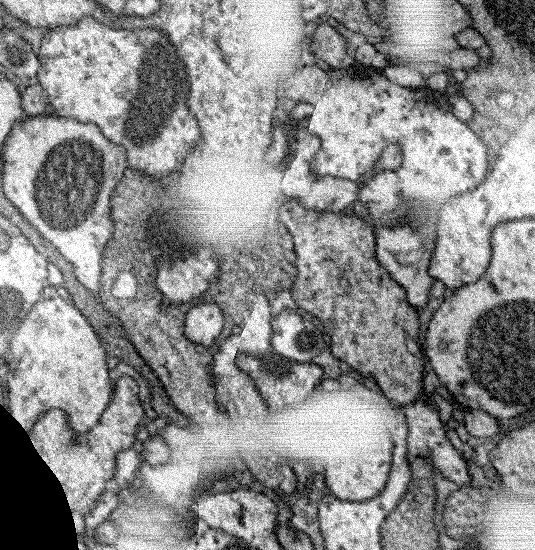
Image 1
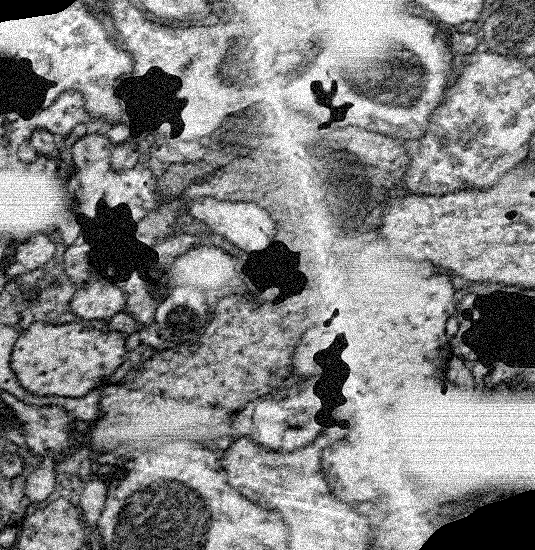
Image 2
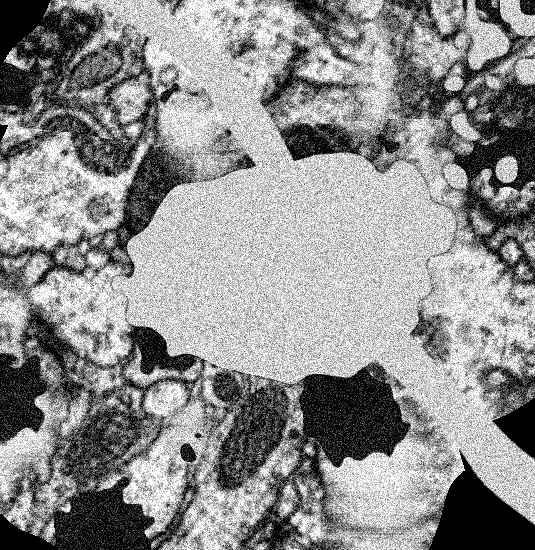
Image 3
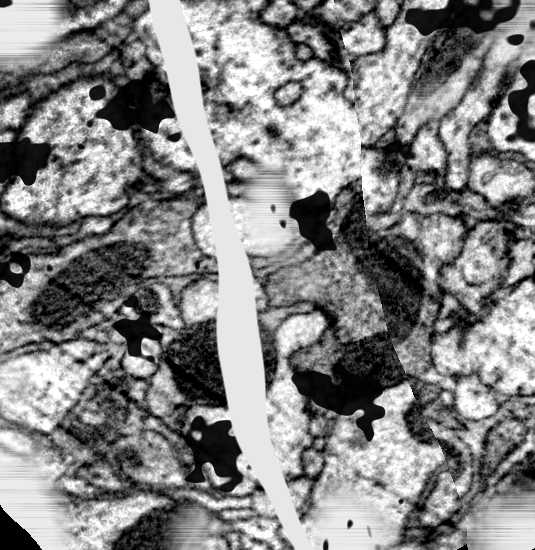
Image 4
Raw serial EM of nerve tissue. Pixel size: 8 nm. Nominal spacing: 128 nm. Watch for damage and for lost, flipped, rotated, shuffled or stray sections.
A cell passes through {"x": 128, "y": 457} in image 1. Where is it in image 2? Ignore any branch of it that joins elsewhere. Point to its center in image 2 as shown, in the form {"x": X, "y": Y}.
{"x": 122, "y": 131}

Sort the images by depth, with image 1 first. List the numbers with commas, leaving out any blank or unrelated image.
1, 2, 3, 4

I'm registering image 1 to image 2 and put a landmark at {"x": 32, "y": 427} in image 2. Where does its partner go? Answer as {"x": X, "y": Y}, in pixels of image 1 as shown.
{"x": 419, "y": 488}

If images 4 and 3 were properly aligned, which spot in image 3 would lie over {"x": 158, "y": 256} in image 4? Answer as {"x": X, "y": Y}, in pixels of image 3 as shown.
{"x": 269, "y": 388}

